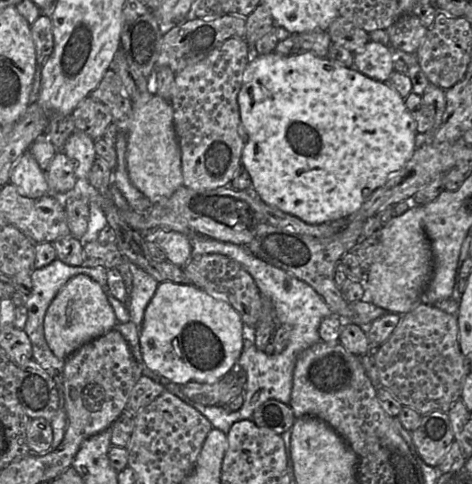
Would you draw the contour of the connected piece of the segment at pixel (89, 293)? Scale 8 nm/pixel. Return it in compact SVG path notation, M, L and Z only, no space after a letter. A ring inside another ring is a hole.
M85 274L72 277L57 293L44 317L44 335L53 354L66 360L84 344L106 334L118 323L101 285Z

